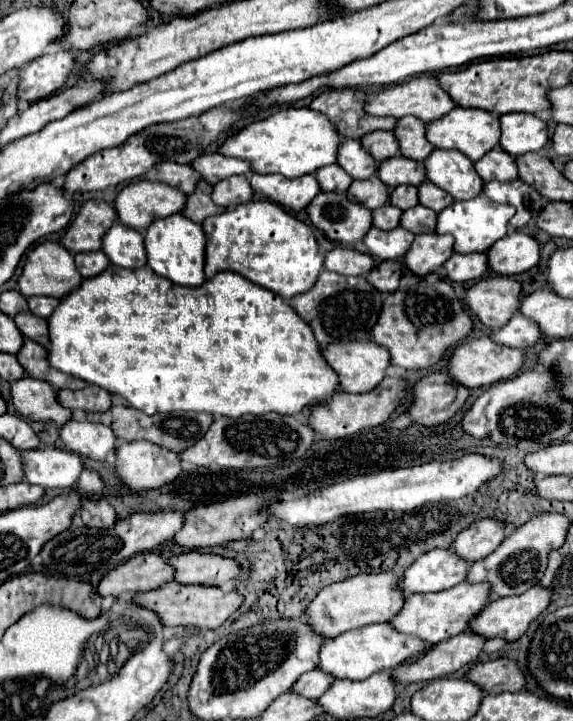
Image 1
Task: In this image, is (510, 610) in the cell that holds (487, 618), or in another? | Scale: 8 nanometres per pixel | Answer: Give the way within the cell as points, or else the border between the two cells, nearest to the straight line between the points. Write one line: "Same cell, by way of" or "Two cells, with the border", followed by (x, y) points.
Same cell, by way of (508, 616)

